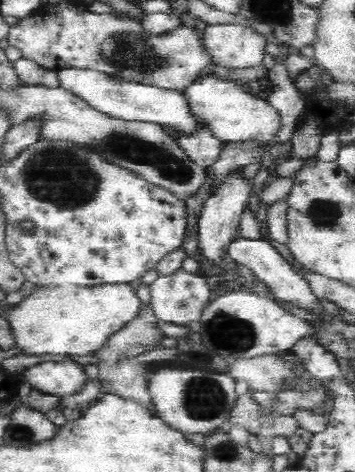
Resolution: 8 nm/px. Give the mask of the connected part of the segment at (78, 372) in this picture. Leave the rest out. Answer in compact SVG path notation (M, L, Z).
M43 361L29 367L27 380L32 390L69 396L85 383L85 365L71 361Z

